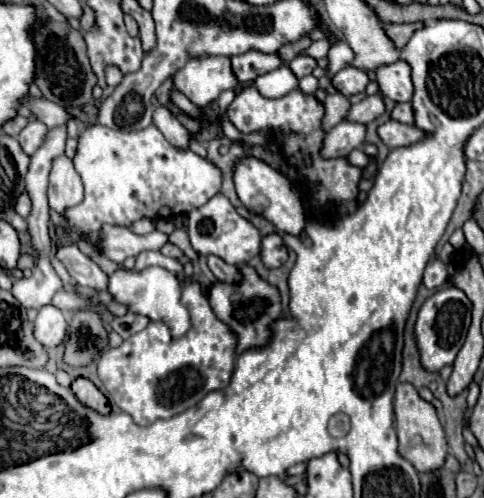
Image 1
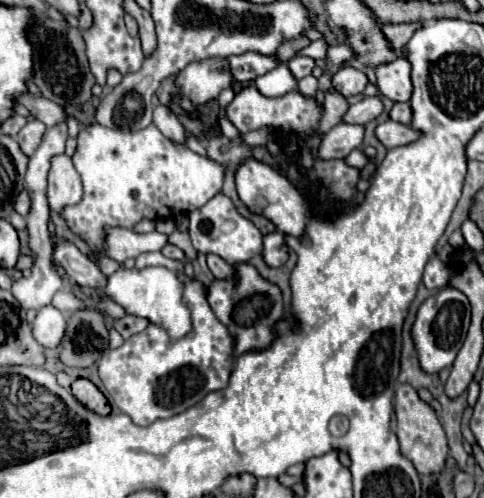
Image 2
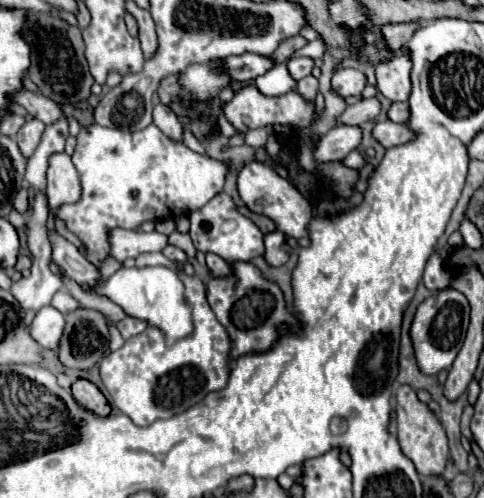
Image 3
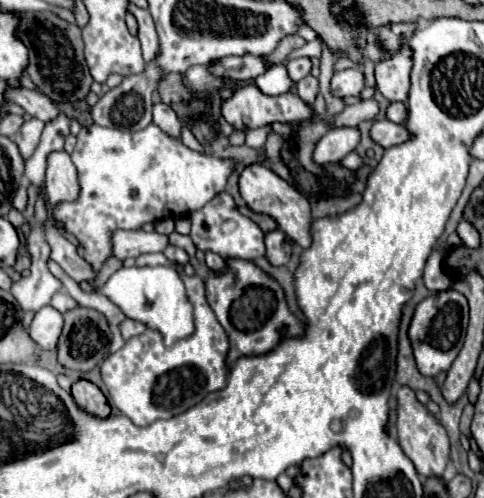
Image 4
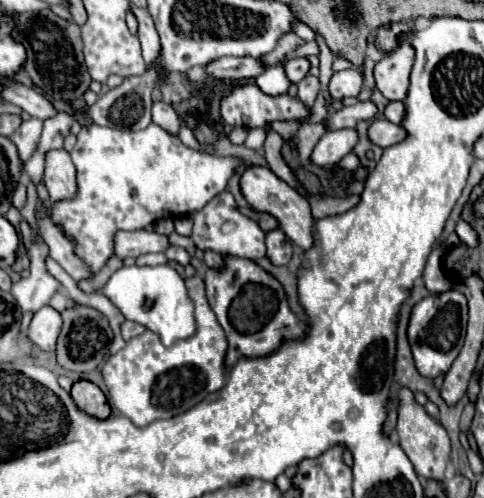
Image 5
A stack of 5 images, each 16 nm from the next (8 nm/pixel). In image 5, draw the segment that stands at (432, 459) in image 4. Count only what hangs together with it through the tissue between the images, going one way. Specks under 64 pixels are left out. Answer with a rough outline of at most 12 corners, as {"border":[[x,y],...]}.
{"border":[[398,390],[398,442],[416,474],[444,480],[446,430]]}

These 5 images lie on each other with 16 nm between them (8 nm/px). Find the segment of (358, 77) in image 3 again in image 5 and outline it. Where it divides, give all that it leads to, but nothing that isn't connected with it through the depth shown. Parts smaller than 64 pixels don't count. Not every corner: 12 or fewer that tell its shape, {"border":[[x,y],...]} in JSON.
{"border":[[356,68],[334,72],[332,98],[358,96],[364,76]]}

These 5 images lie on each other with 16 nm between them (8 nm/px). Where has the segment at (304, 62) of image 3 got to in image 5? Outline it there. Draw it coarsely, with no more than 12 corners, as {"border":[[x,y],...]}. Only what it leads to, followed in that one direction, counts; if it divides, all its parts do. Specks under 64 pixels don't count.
{"border":[[290,58],[284,64],[292,82],[308,74],[308,58]]}

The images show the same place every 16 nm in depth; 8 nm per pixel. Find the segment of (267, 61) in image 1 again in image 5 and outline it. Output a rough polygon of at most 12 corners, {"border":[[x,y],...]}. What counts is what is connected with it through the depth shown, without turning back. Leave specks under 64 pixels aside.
{"border":[[218,58],[206,66],[214,78],[248,80],[266,70],[262,58]]}

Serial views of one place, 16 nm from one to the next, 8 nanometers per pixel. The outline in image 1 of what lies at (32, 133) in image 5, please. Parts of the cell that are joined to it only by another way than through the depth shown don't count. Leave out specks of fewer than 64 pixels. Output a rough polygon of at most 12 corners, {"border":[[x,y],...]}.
{"border":[[32,118],[18,142],[28,156],[40,148],[48,126]]}

